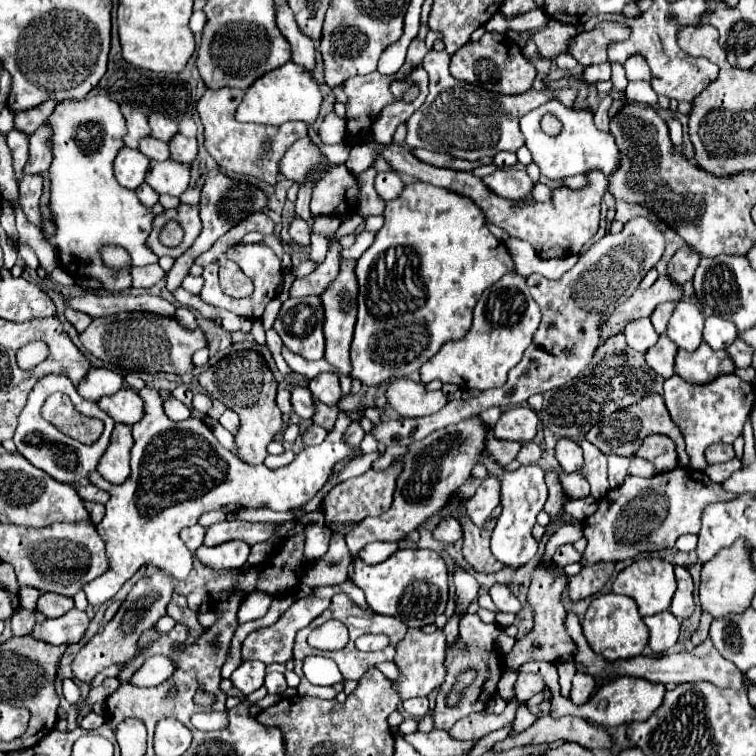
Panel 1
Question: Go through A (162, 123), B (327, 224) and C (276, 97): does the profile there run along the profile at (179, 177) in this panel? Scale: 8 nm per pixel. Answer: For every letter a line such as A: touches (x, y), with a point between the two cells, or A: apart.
A: apart
B: apart
C: apart

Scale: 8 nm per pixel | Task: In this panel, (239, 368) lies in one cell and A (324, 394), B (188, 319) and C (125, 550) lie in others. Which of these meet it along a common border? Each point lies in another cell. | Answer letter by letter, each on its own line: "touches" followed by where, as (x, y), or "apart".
A: apart
B: apart
C: touches (246, 462)

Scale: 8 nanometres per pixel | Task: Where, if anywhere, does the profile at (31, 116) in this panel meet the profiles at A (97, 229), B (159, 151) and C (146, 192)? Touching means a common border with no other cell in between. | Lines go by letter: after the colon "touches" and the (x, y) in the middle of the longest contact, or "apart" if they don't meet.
A: touches (51, 113)
B: apart
C: apart

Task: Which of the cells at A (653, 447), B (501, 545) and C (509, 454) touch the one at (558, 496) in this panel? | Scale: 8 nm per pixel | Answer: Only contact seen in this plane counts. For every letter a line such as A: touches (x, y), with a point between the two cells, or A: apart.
A: apart
B: touches (547, 490)
C: apart

